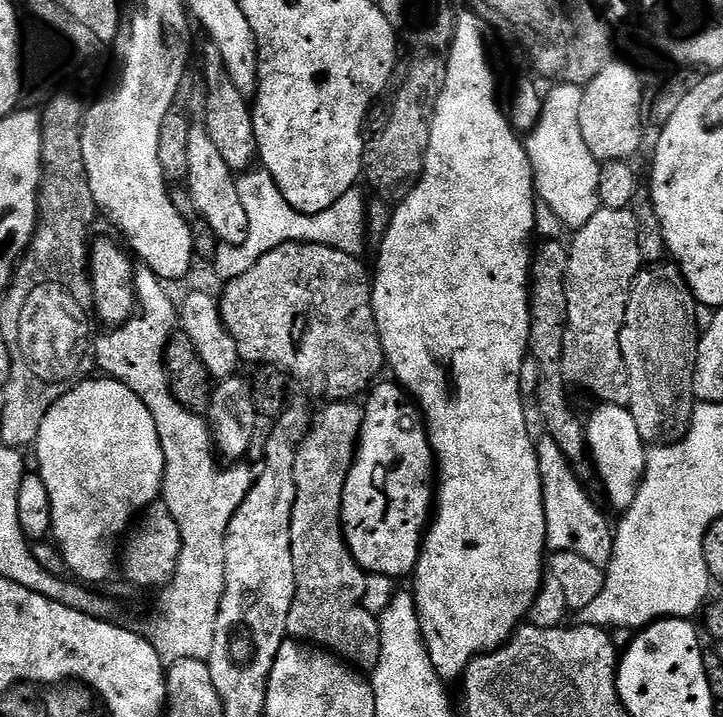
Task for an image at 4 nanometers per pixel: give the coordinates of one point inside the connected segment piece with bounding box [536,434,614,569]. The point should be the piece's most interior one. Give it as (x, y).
(573, 523)

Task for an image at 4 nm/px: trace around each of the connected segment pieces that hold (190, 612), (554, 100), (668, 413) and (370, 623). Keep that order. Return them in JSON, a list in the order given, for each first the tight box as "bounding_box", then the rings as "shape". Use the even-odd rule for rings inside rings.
[{"bounding_box":[94,266,254,662],"shape":[[[140,266],[135,269],[135,274],[138,311],[125,324],[113,327],[101,340],[99,337],[95,341],[94,364],[99,371],[100,368],[104,371],[101,373],[105,377],[122,382],[131,392],[138,394],[146,410],[150,410],[150,418],[154,418],[154,426],[158,426],[158,438],[162,442],[162,454],[166,458],[162,503],[170,510],[170,514],[174,514],[174,522],[178,522],[178,530],[182,534],[182,554],[178,560],[176,575],[170,583],[159,589],[156,613],[148,620],[146,635],[165,662],[186,658],[206,662],[210,658],[210,650],[214,650],[214,626],[218,622],[218,610],[224,593],[224,535],[228,532],[238,506],[242,506],[246,494],[250,494],[254,472],[244,462],[220,468],[221,461],[213,445],[212,429],[207,419],[186,410],[172,395],[166,353],[168,341],[178,328],[178,304],[164,293],[165,285],[151,269]]]},{"bounding_box":[526,84,602,230],"shape":[[[556,84],[543,97],[544,108],[540,112],[540,120],[537,121],[535,128],[531,132],[527,133],[526,136],[526,147],[528,150],[528,157],[532,163],[532,176],[536,180],[536,195],[538,197],[539,203],[544,204],[565,224],[566,227],[571,228],[571,230],[577,230],[584,228],[592,218],[596,211],[598,211],[602,205],[600,203],[600,169],[602,167],[601,161],[594,158],[594,154],[590,154],[590,146],[586,146],[586,138],[582,138],[582,126],[578,122],[578,110],[580,109],[580,103],[582,102],[582,88],[579,84]]]},{"bounding_box":[620,262,702,445],"shape":[[[665,262],[641,267],[636,281],[632,283],[620,345],[630,382],[630,402],[626,407],[631,412],[638,426],[638,434],[642,434],[645,445],[677,444],[688,432],[692,411],[698,403],[694,390],[694,370],[702,324],[699,324],[700,316],[696,313],[696,308],[698,309],[697,298],[688,289],[688,283],[684,281],[684,275],[675,263]]]},{"bounding_box":[288,402,382,670],"shape":[[[328,402],[320,413],[315,413],[310,431],[300,441],[294,458],[294,514],[290,522],[290,546],[294,558],[294,602],[290,606],[288,619],[289,637],[323,648],[333,656],[347,662],[356,670],[375,670],[382,650],[380,622],[364,605],[367,575],[360,567],[344,537],[342,522],[342,494],[346,478],[356,461],[356,447],[360,444],[360,427],[364,421],[364,410],[356,402]]]}]

